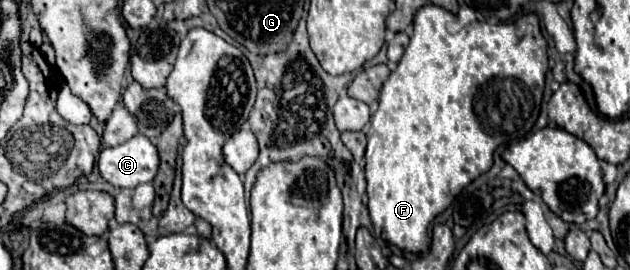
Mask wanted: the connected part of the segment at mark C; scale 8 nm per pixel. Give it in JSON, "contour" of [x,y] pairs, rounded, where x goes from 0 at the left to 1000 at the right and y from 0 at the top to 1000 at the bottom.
{"contour":[[[225,493],[213,500],[206,522],[168,544],[156,574],[156,633],[159,648],[181,693],[219,693],[222,678],[235,678],[251,641],[251,559],[238,515]]]}

